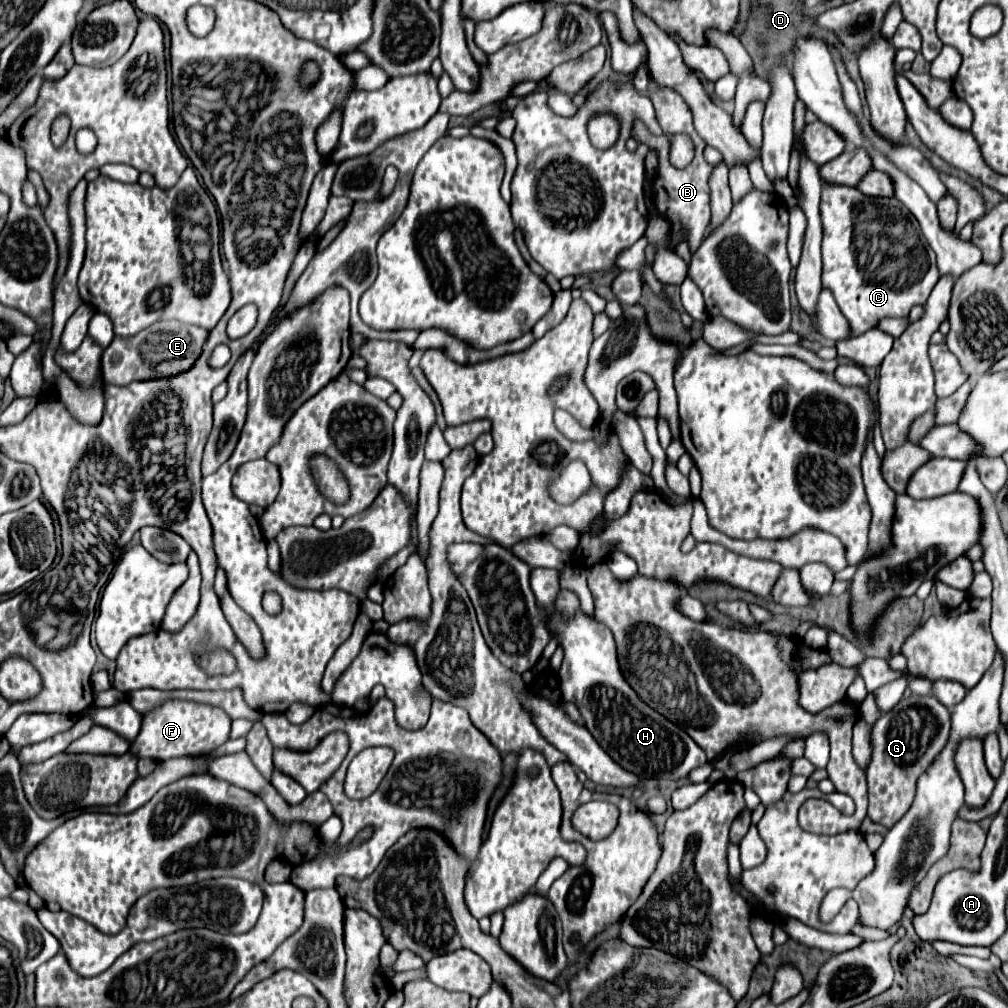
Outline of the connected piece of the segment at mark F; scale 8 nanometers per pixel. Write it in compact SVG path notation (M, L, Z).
M166 700L150 712L142 714L142 724L138 736L130 742L130 750L136 758L166 760L190 754L192 750L214 752L230 738L230 716L216 706L186 702L186 700Z

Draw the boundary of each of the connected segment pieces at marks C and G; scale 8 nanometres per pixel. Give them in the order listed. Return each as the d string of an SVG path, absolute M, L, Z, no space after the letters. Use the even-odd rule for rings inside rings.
M822 182L822 202L820 202L820 214L822 214L822 226L824 226L824 238L822 238L822 284L824 284L824 288L830 288L830 290L832 290L840 312L844 314L844 318L846 318L848 324L850 324L850 336L860 336L860 334L864 334L866 330L876 328L882 318L906 318L906 316L910 314L912 306L916 306L916 304L926 304L926 300L928 300L928 296L930 296L930 290L934 288L934 284L936 284L938 278L940 278L940 272L938 272L938 266L936 266L936 256L934 256L934 252L926 246L926 242L908 242L908 244L902 242L902 252L884 252L884 246L886 246L886 244L884 244L884 242L876 242L876 234L874 234L874 240L870 240L872 244L870 244L868 248L862 246L862 250L860 250L860 248L856 246L856 234L860 234L860 232L864 230L864 226L866 226L866 230L868 230L868 222L876 222L876 220L880 220L880 218L886 218L884 212L886 212L886 208L882 206L880 200L864 196L858 188L848 188L848 186L838 186L838 184L826 184L826 182Z
M934 696L902 698L872 728L872 760L866 770L868 780L868 816L892 828L910 808L918 776L940 754L950 732L950 712Z

